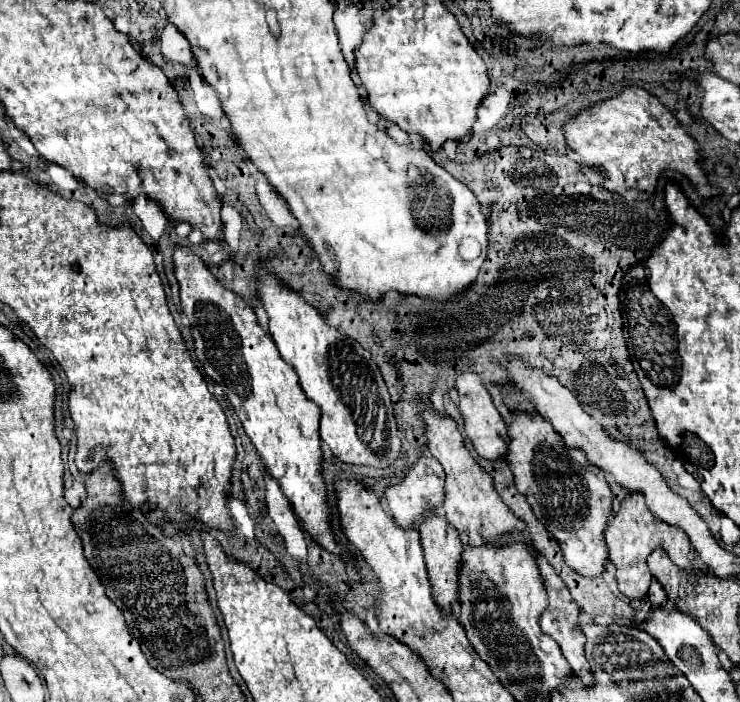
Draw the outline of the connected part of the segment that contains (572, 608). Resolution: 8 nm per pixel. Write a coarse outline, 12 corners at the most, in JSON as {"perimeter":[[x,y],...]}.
{"perimeter":[[538,557],[550,597],[540,627],[562,647],[584,685],[594,679],[578,629],[578,603]]}

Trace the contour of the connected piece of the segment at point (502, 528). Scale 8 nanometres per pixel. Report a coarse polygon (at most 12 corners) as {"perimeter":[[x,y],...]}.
{"perimeter":[[428,401],[426,449],[446,473],[442,513],[470,545],[524,523]]}

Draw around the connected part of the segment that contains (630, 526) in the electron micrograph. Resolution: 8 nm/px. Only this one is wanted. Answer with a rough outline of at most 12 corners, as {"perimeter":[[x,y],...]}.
{"perimeter":[[642,493],[622,499],[604,533],[618,589],[642,599],[646,557],[662,547],[682,569],[690,541],[656,519]]}

